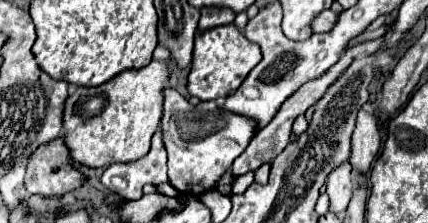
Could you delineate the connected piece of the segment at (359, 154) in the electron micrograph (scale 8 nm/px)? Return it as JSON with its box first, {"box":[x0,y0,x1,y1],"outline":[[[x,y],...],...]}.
{"box":[350,110,380,172],"outline":[[[360,110],[358,120],[356,120],[356,128],[352,134],[350,164],[354,166],[354,172],[368,172],[378,150],[380,150],[378,118],[374,112]]]}

